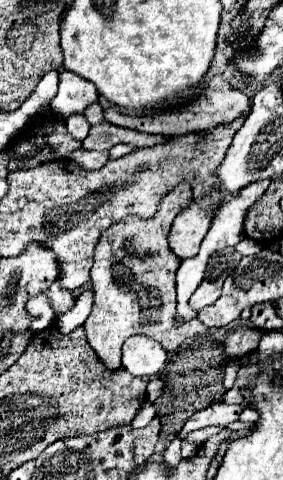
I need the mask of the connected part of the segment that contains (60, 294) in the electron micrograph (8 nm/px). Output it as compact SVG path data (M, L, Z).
M54 282L54 284L48 288L46 296L48 296L50 304L52 304L52 310L54 310L56 318L62 316L64 312L68 312L68 310L74 306L74 296L72 296L72 292L60 288L58 282Z

